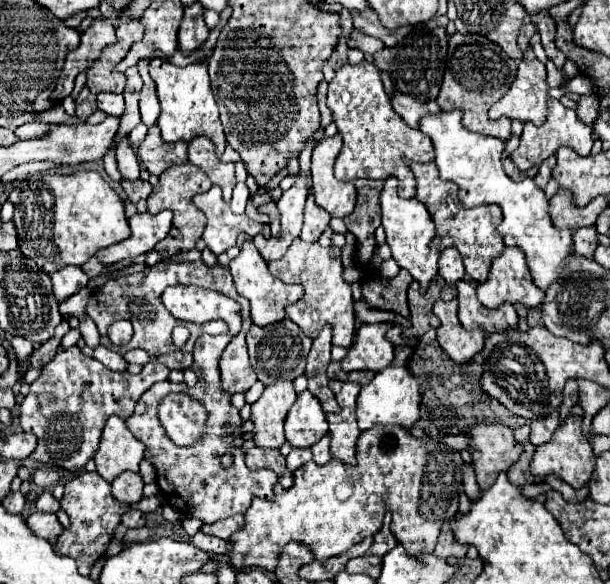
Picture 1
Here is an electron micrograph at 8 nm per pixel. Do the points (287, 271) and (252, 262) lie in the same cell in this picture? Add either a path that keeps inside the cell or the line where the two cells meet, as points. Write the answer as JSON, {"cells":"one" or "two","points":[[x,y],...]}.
{"cells":"two","points":[[268,261],[269,270],[271,274],[275,275],[275,278],[279,278],[285,284],[301,285],[304,289],[304,294]]}

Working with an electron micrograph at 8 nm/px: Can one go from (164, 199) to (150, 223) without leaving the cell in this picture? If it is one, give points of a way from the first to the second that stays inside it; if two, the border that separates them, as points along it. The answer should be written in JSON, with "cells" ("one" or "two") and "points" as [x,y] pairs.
{"cells":"two","points":[[146,211],[149,214],[159,214],[163,210],[171,210],[172,212],[171,231],[164,240],[161,240],[155,246],[155,249]]}

